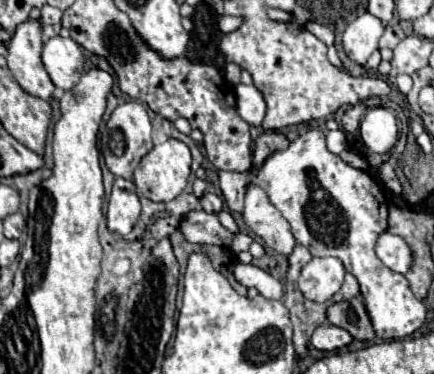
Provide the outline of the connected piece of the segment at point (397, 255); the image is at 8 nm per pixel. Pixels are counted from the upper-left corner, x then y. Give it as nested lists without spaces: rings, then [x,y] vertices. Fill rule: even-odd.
[[[382,232],[378,236],[376,254],[394,272],[404,274],[408,270],[408,266],[410,266],[410,262],[408,262],[408,246],[400,236]]]

